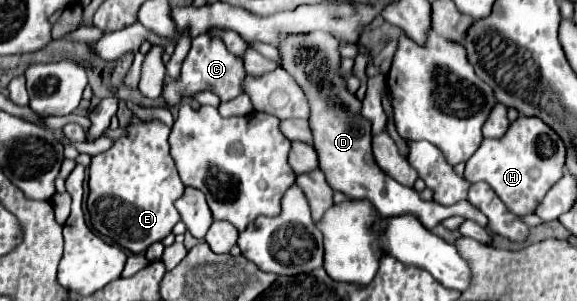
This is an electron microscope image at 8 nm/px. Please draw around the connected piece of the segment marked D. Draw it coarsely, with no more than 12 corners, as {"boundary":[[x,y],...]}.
{"boundary":[[326,32],[282,44],[282,68],[310,100],[320,170],[384,218],[432,230],[468,201],[426,202],[380,170],[370,122],[338,72]]}

